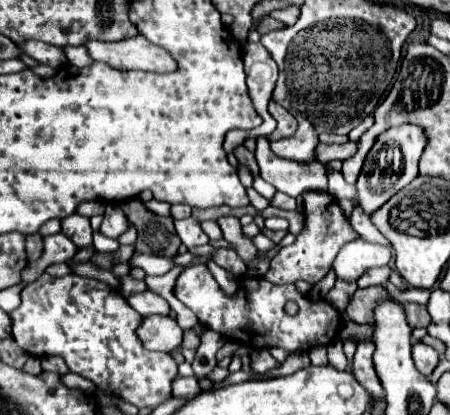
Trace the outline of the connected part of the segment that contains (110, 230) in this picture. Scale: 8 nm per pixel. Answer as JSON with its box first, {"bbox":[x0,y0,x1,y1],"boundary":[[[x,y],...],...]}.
{"bbox":[101,205,127,237],"boundary":[[[107,205],[105,207],[105,217],[103,217],[103,223],[101,223],[101,233],[105,237],[119,237],[123,231],[127,229],[127,217],[125,213],[121,211],[119,205]]]}

